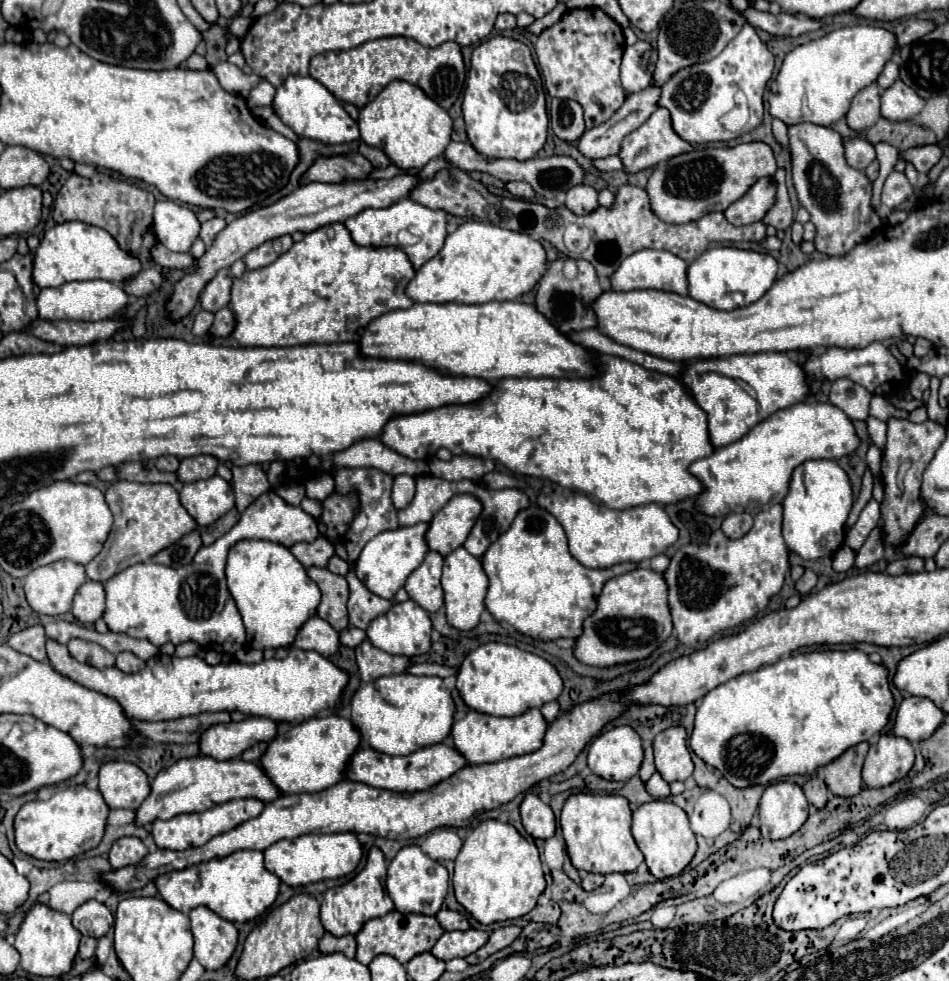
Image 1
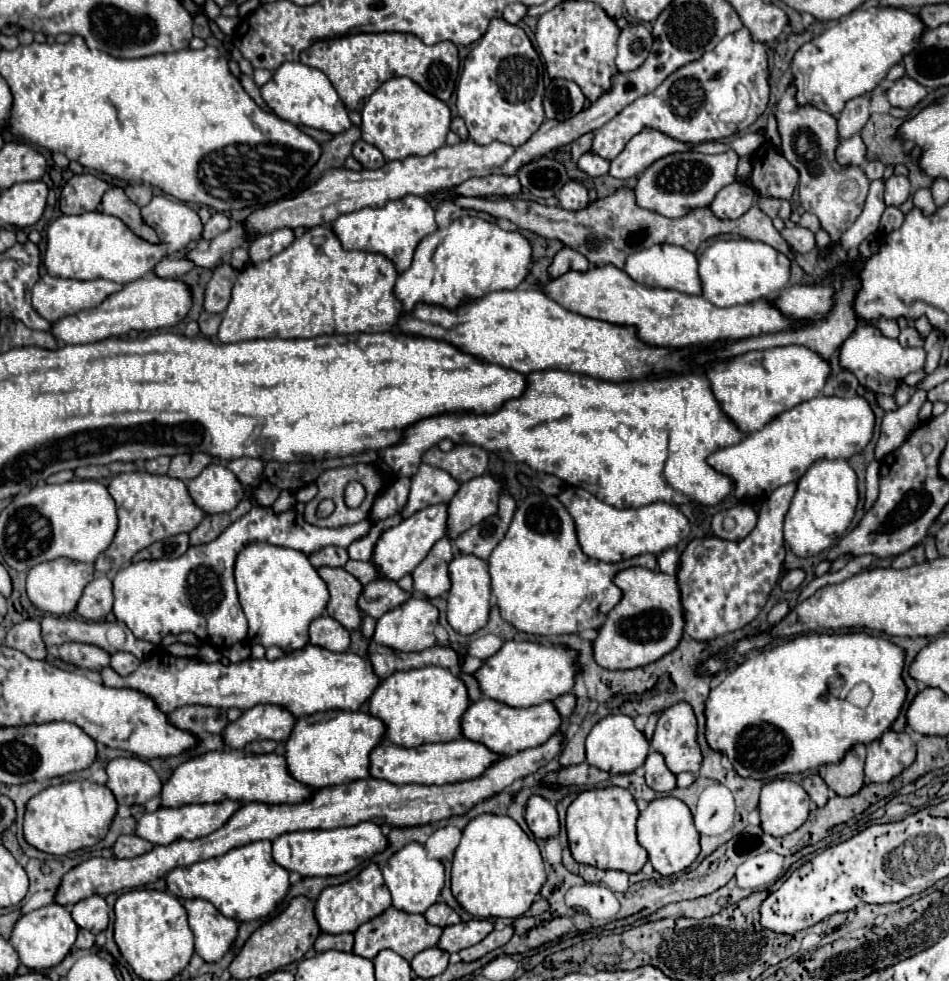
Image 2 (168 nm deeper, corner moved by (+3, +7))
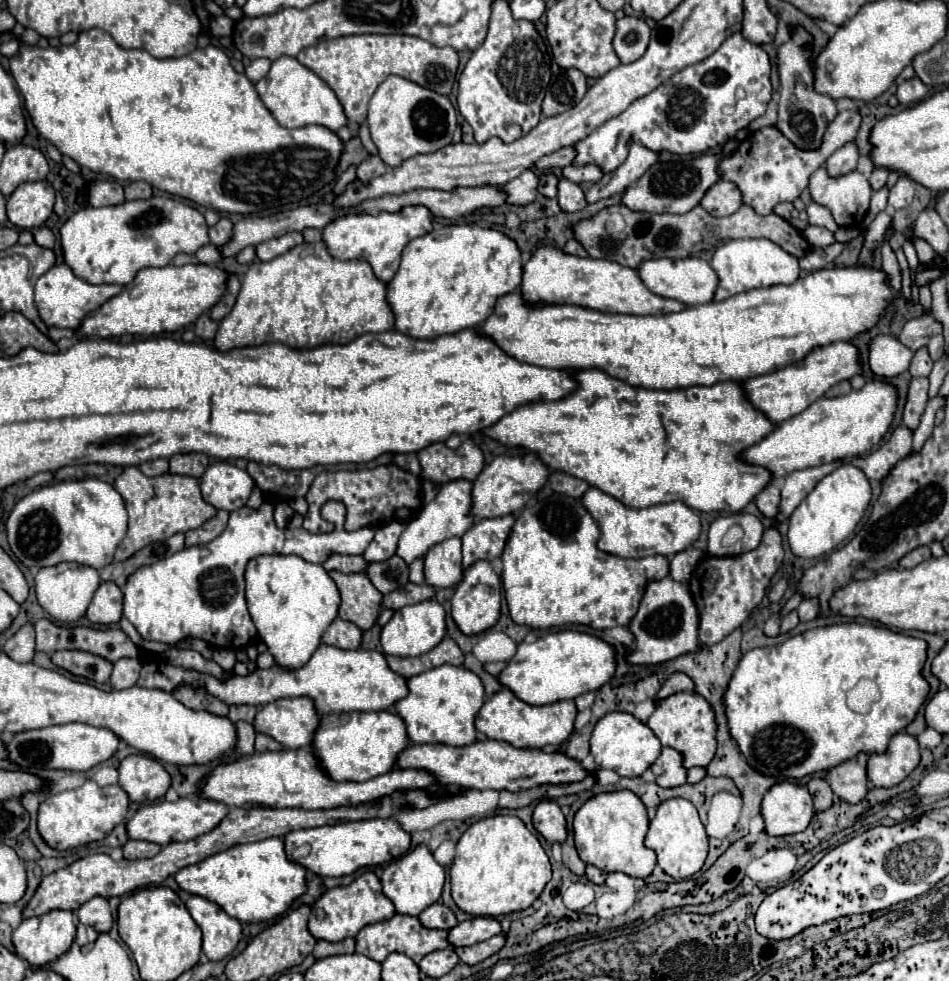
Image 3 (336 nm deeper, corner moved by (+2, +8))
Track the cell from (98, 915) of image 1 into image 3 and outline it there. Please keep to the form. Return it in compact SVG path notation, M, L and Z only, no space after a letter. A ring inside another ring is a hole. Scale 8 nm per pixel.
M92 898L86 904L82 904L76 912L78 920L86 926L92 926L96 932L108 932L112 928L112 914L106 898Z

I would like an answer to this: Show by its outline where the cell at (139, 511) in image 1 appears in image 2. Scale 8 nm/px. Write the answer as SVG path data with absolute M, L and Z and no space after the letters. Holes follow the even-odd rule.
M147 471L119 473L109 483L109 495L117 505L119 529L111 545L95 561L95 569L101 573L121 569L137 551L149 547L155 541L193 531L203 519L203 511L187 493L187 485L169 475L151 475Z

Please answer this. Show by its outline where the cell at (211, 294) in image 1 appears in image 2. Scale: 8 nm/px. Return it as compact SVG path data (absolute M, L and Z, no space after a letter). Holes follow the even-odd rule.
M221 263L213 269L213 277L205 287L205 311L223 313L231 299L231 287L237 279L237 271L229 263Z

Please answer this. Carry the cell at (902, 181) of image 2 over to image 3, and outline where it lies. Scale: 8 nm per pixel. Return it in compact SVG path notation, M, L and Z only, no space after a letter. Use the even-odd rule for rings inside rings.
M900 176L896 186L890 190L888 204L894 210L902 210L902 208L908 208L912 204L912 198L914 198L914 182L906 176Z

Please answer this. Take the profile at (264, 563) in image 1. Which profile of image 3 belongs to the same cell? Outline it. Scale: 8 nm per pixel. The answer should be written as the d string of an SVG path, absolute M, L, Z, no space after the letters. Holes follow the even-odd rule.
M272 554L250 560L246 568L246 600L250 616L258 628L258 634L268 644L268 652L274 656L274 662L282 664L282 668L302 668L302 664L310 660L310 656L322 642L322 632L338 616L340 592L334 580L320 564L310 564L298 556Z

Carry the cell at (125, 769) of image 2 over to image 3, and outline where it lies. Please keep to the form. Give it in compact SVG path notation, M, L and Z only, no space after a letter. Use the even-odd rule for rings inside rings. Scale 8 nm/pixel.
M142 754L124 758L118 766L118 772L120 772L118 784L128 792L132 802L160 800L164 798L172 782L170 774L158 760Z

